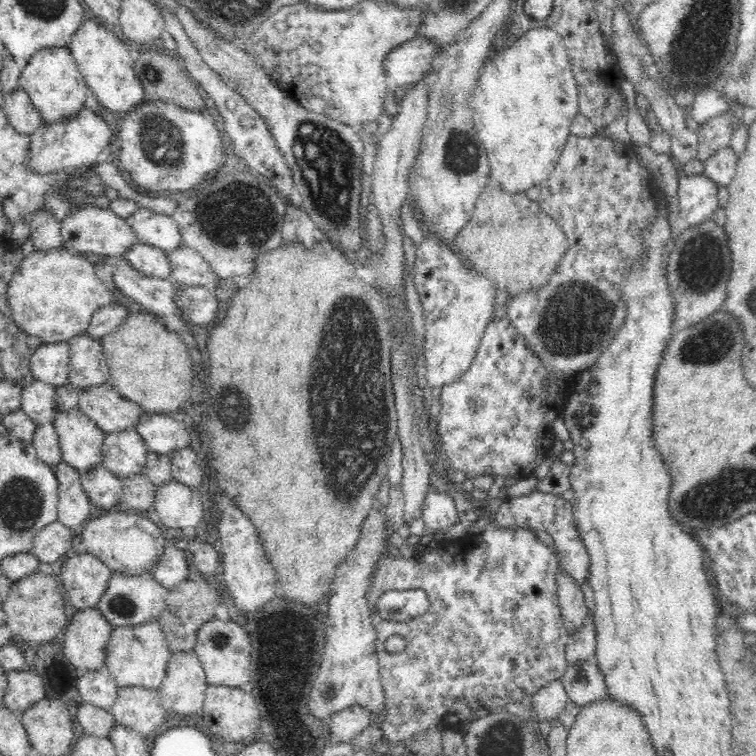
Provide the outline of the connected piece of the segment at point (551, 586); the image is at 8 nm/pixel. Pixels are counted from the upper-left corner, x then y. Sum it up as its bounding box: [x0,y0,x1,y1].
[367,521,571,747]

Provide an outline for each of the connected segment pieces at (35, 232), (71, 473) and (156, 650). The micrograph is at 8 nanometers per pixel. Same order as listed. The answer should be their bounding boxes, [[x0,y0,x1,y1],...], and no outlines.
[[31,209,62,251],[54,460,92,528],[105,620,171,690]]

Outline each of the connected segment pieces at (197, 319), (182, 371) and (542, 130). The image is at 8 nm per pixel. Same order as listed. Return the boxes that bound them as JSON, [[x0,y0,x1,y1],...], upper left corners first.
[[174,285,218,324],[100,311,192,413],[470,27,578,193]]

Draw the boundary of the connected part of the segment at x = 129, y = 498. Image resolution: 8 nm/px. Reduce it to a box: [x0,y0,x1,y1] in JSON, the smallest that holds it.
[119,473,158,513]

